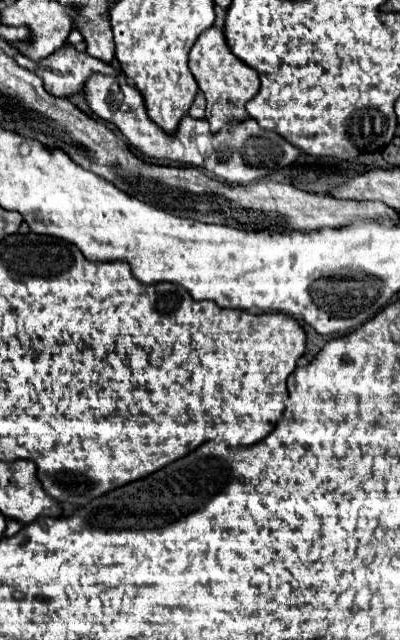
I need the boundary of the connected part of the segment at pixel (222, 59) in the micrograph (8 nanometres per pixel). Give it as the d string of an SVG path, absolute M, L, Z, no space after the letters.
M212 26L210 30L204 30L198 36L196 44L190 50L188 66L190 66L190 70L198 82L198 88L206 96L206 120L210 122L210 128L214 128L212 132L218 132L224 124L232 122L234 118L228 116L228 112L232 108L244 108L244 104L260 88L258 74L230 52L226 38L222 36L222 30L216 26Z

